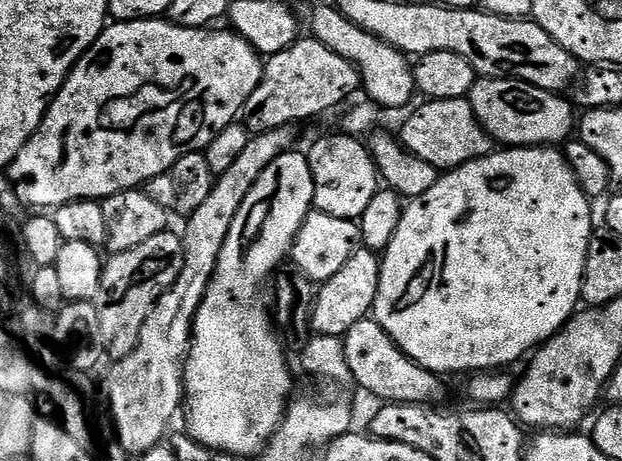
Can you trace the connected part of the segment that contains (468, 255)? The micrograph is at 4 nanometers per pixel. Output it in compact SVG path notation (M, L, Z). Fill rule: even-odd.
M554 146L494 150L488 156L439 175L436 186L432 186L426 196L415 196L409 201L392 242L384 250L382 286L378 291L378 301L374 303L373 315L382 321L385 328L389 328L393 339L414 361L429 372L497 372L509 369L509 364L514 364L517 360L525 361L547 340L557 336L574 319L583 303L582 287L586 282L586 264L590 258L590 245L596 236L594 212L590 209L590 203L591 197L582 188L572 164Z

